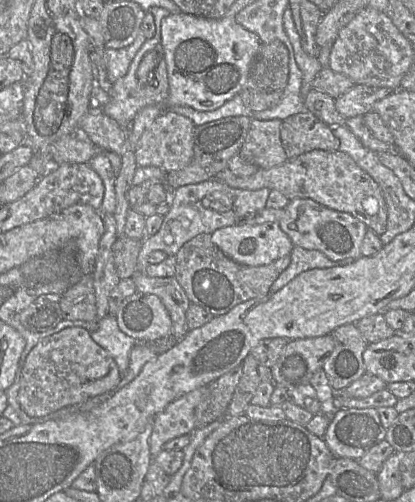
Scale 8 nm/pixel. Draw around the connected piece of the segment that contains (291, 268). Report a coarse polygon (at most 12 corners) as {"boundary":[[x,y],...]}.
{"boundary":[[293,247],[290,264],[273,282],[269,294],[305,271],[345,266],[318,250]]}

